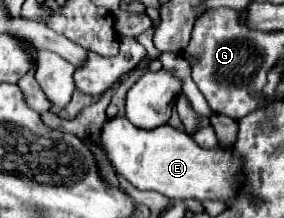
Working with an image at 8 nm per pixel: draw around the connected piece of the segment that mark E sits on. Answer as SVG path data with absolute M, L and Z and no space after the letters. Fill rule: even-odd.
M126 117L108 119L98 133L106 163L140 191L158 191L168 199L222 199L228 201L238 187L240 161L232 157L232 147L202 149L184 131L170 125L140 129Z

